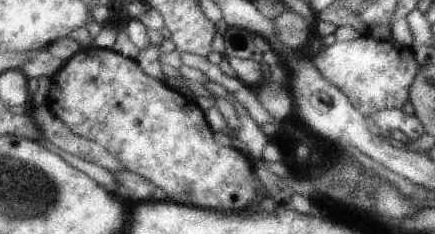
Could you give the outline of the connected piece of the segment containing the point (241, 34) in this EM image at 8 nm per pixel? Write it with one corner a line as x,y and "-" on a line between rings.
226,27
222,35
224,54
228,58
240,58
241,60
252,60
262,64
263,57
256,47
254,37
256,35
250,33
247,29
239,27

